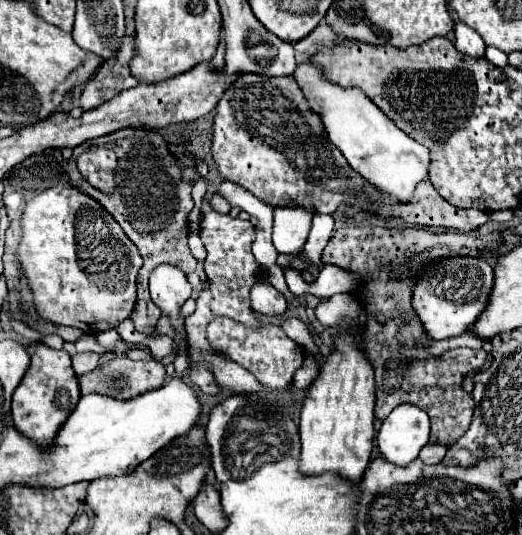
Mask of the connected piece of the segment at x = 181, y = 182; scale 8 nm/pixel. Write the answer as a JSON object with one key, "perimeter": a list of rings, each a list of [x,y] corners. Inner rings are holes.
{"perimeter":[[[139,127],[113,131],[109,135],[77,145],[73,149],[73,157],[69,159],[67,173],[73,187],[97,199],[117,219],[125,235],[137,245],[143,257],[143,267],[139,269],[139,277],[137,277],[137,305],[131,317],[139,333],[145,333],[145,335],[151,333],[155,329],[157,319],[161,317],[161,311],[151,301],[149,289],[147,289],[147,279],[151,271],[161,263],[169,263],[169,265],[181,267],[185,273],[193,273],[197,265],[197,259],[191,255],[189,245],[187,245],[187,233],[189,233],[187,219],[189,219],[191,209],[195,207],[195,201],[191,197],[193,185],[183,179],[183,169],[177,165],[177,159],[171,155],[165,139],[153,129],[139,129]],[[93,145],[105,145],[117,153],[119,169],[115,171],[117,173],[115,191],[111,195],[105,195],[93,185],[89,185],[89,181],[85,181],[85,177],[77,169],[77,157]]]}

